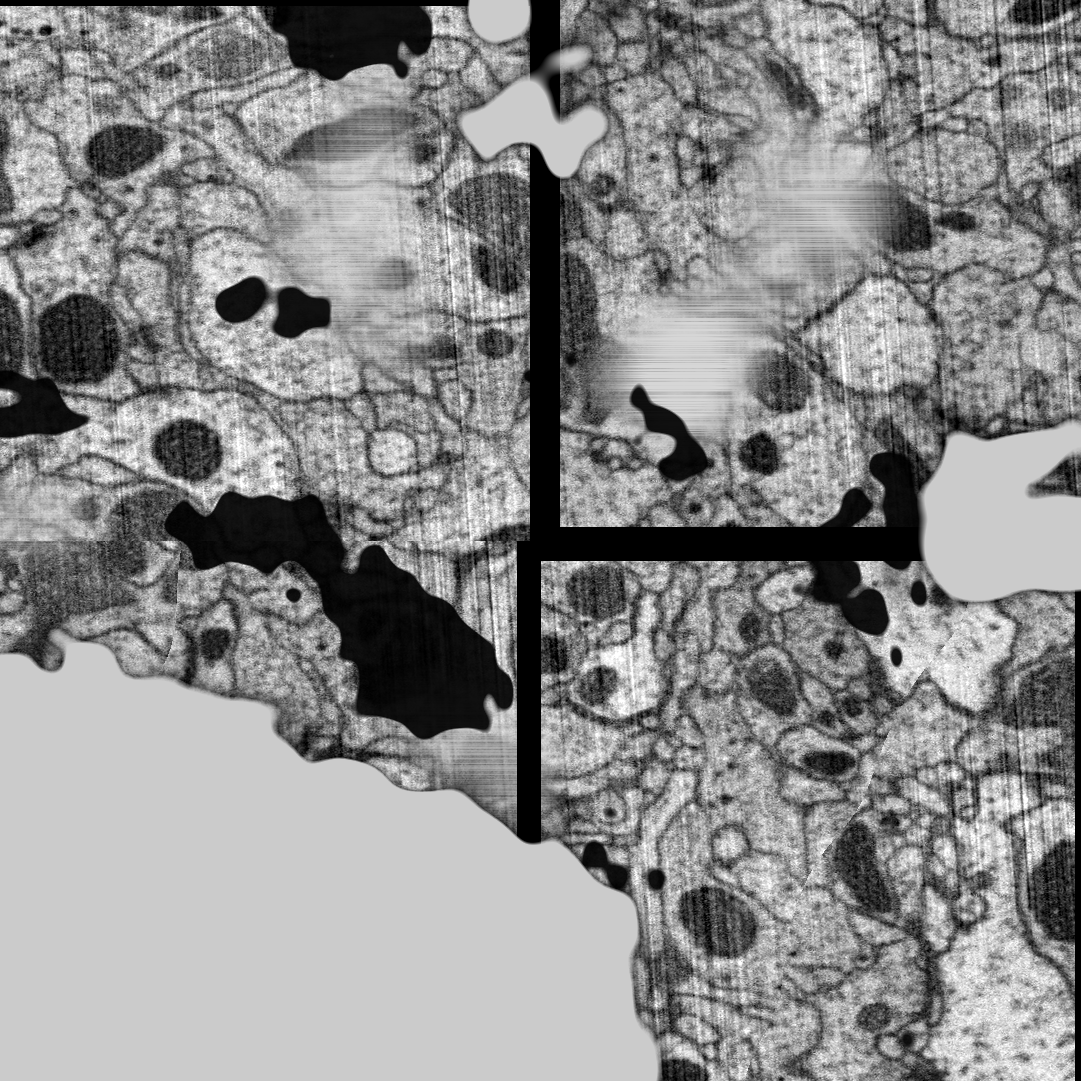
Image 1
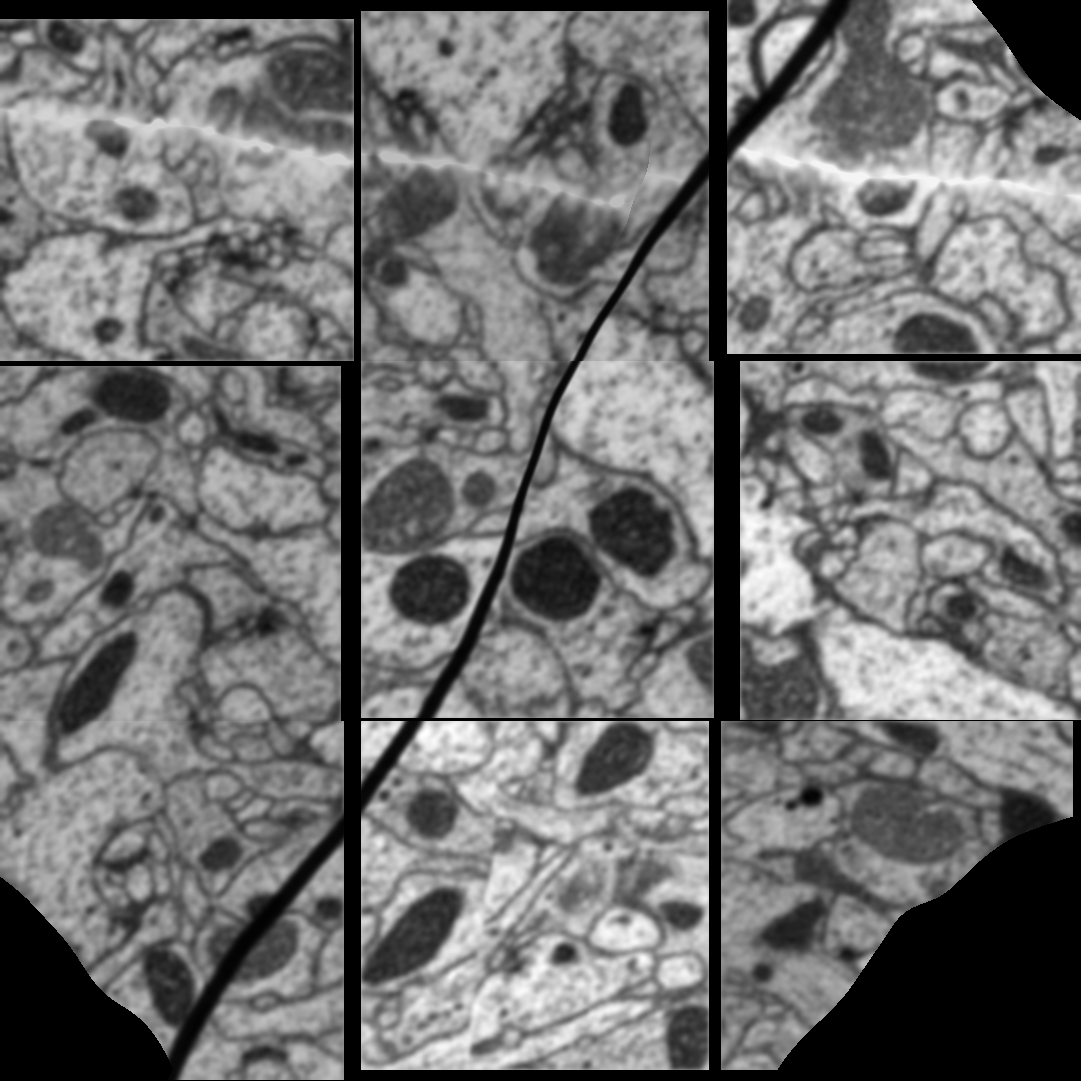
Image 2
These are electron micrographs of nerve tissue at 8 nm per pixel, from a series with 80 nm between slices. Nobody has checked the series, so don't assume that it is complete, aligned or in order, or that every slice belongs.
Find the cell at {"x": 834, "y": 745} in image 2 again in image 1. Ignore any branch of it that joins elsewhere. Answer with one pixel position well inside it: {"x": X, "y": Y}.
{"x": 1043, "y": 621}

